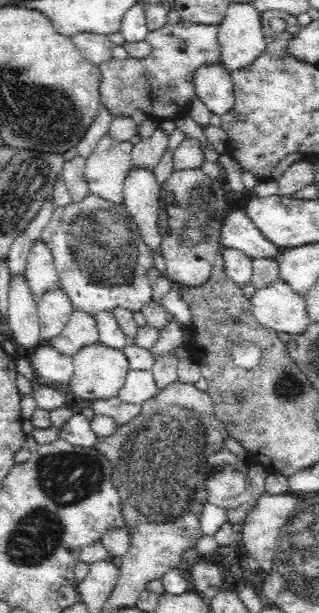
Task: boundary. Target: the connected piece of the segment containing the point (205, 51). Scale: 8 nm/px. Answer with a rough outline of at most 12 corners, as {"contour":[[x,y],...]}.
{"contour":[[218,25],[150,30],[145,58],[100,62],[109,118],[189,113],[195,72],[219,66]]}

